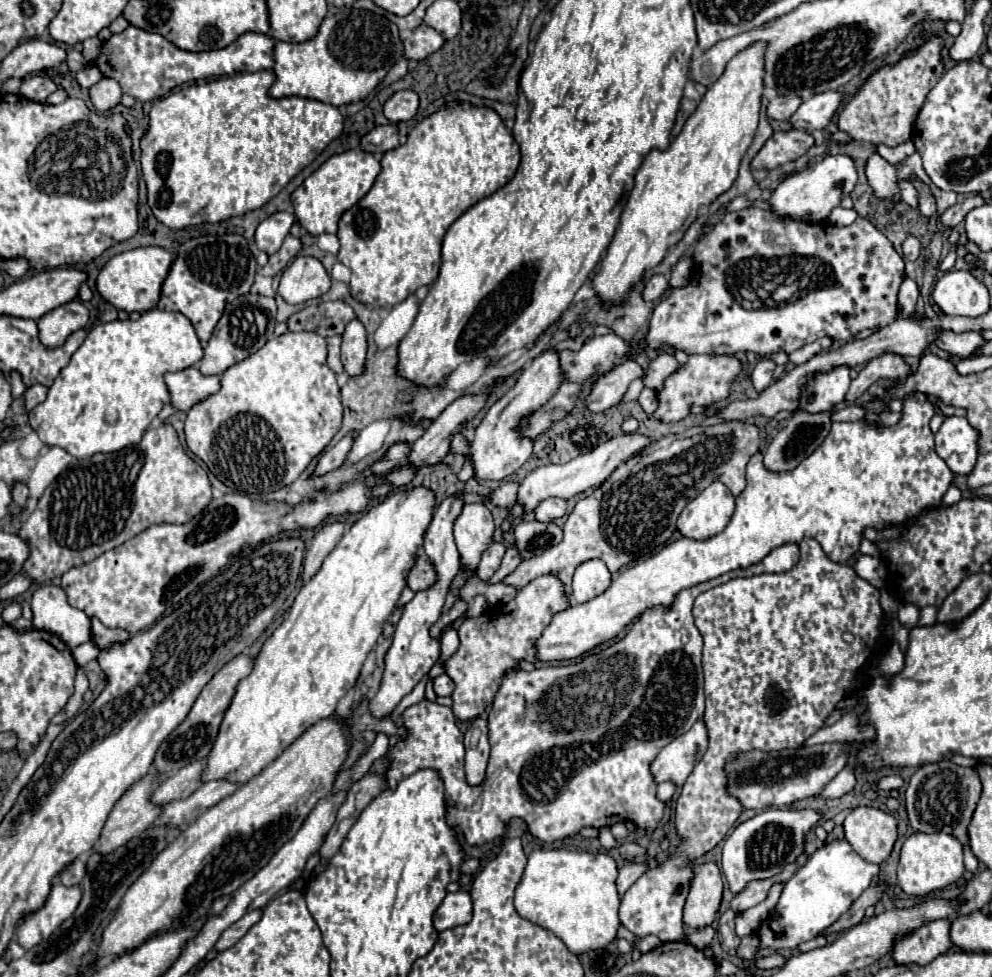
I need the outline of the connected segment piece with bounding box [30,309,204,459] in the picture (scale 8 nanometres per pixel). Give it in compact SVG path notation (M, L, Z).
M152 309L132 321L96 325L52 383L44 403L30 413L30 427L50 447L62 447L76 459L136 445L152 419L170 401L164 375L184 371L204 357L188 317Z

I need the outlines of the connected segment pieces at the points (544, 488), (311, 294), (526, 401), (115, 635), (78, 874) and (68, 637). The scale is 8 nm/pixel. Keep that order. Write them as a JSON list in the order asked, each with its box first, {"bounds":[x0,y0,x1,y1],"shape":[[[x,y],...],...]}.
[{"bounds":[516,433,648,513],"shape":[[[640,433],[622,435],[622,437],[614,437],[612,441],[606,441],[604,445],[598,445],[590,453],[578,455],[576,459],[572,459],[564,465],[546,465],[546,467],[534,469],[532,473],[526,475],[526,479],[522,479],[518,483],[518,501],[516,503],[524,507],[524,513],[532,513],[548,497],[572,499],[572,497],[584,493],[586,489],[602,485],[614,473],[616,467],[620,467],[624,461],[628,461],[628,457],[634,457],[636,453],[640,453],[640,449],[644,449],[644,445],[648,445],[648,439]]]},{"bounds":[278,257,330,303],"shape":[[[296,257],[280,277],[278,293],[286,303],[304,303],[328,293],[330,275],[314,257]]]},{"bounds":[472,349,562,481],"shape":[[[552,349],[542,353],[522,369],[516,385],[488,409],[486,417],[476,429],[476,435],[472,441],[472,459],[474,459],[476,477],[502,481],[528,461],[532,453],[532,441],[520,441],[520,437],[516,437],[516,431],[514,431],[516,421],[536,411],[540,405],[544,405],[544,401],[548,401],[548,397],[556,391],[556,385],[560,385],[560,381],[562,381],[562,373],[558,365],[558,353]]]},{"bounds":[92,617,130,649],"shape":[[[92,617],[92,641],[96,643],[98,649],[110,649],[116,643],[124,643],[128,641],[130,635],[124,629],[110,629],[106,625],[102,625],[96,617]]]},{"bounds":[58,859,86,887],"shape":[[[76,859],[72,865],[68,865],[68,867],[58,875],[58,879],[62,881],[62,885],[66,885],[66,887],[76,887],[76,885],[80,885],[84,877],[86,877],[86,865],[84,865],[80,859]]]},{"bounds":[32,585,90,649],"shape":[[[40,585],[32,595],[32,625],[60,635],[70,649],[90,641],[90,619],[68,603],[62,587]]]}]

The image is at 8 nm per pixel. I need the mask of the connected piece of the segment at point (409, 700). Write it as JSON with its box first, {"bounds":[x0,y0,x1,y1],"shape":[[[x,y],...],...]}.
{"bounds":[389,675,428,722],"shape":[[[426,675],[426,677],[424,677],[424,679],[420,681],[420,683],[416,685],[416,687],[414,687],[411,693],[409,693],[408,695],[406,695],[406,697],[402,699],[402,701],[398,704],[396,709],[390,714],[389,717],[390,719],[392,719],[392,721],[396,722],[396,720],[399,718],[399,716],[403,713],[403,711],[406,708],[416,703],[419,703],[421,700],[424,699],[425,688],[428,681],[427,677],[428,675]]]}

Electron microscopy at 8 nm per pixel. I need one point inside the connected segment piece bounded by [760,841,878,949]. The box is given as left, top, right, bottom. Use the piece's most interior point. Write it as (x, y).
(833, 878)

